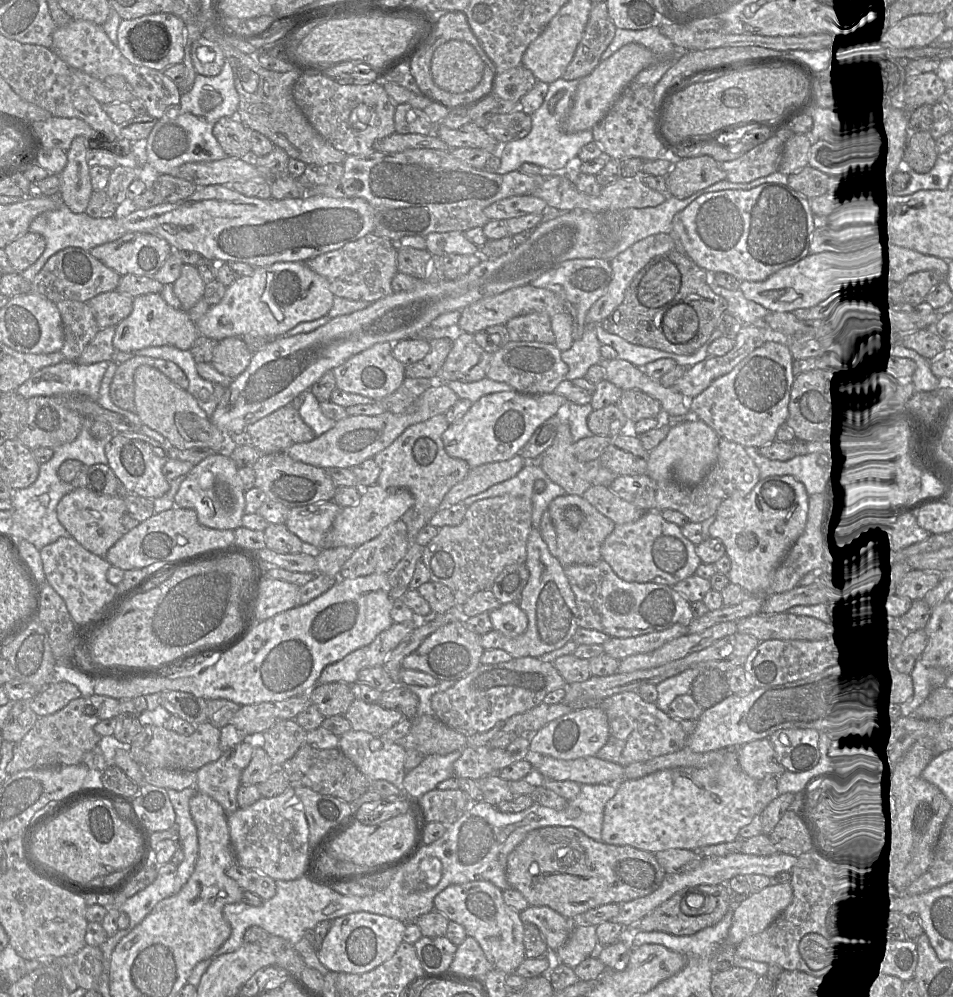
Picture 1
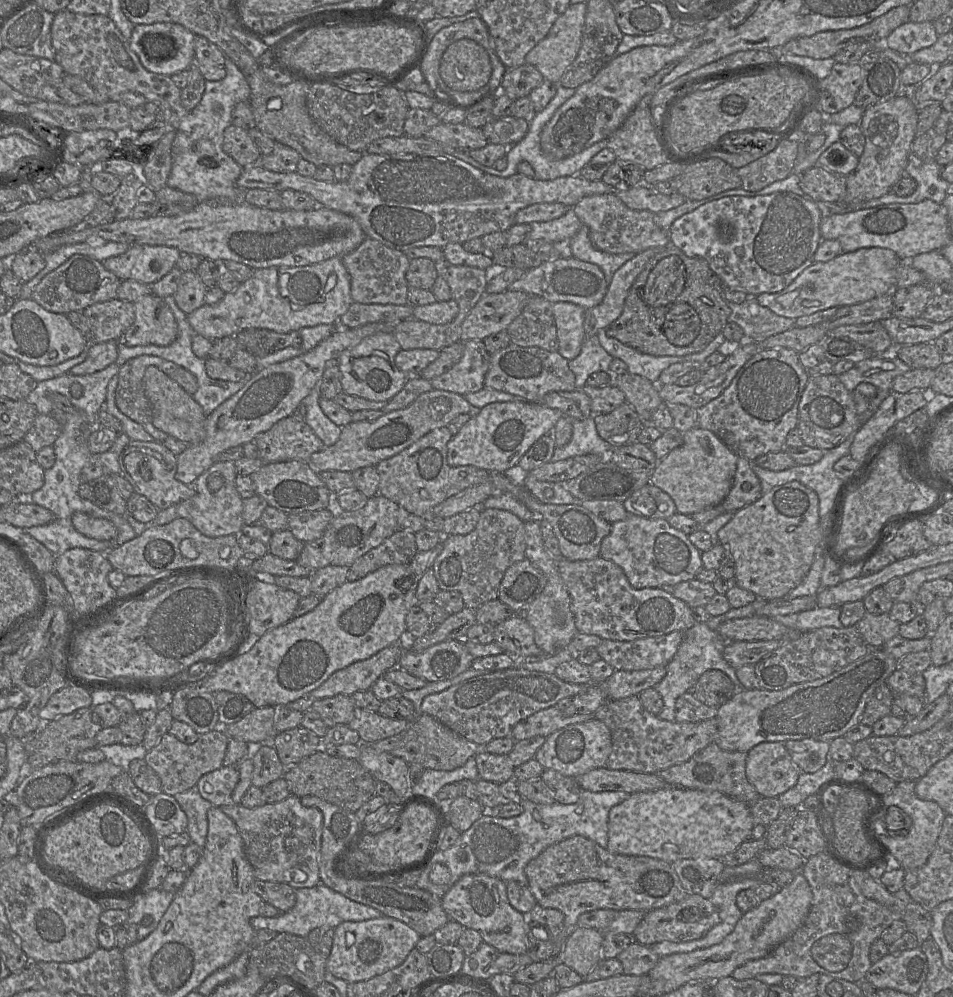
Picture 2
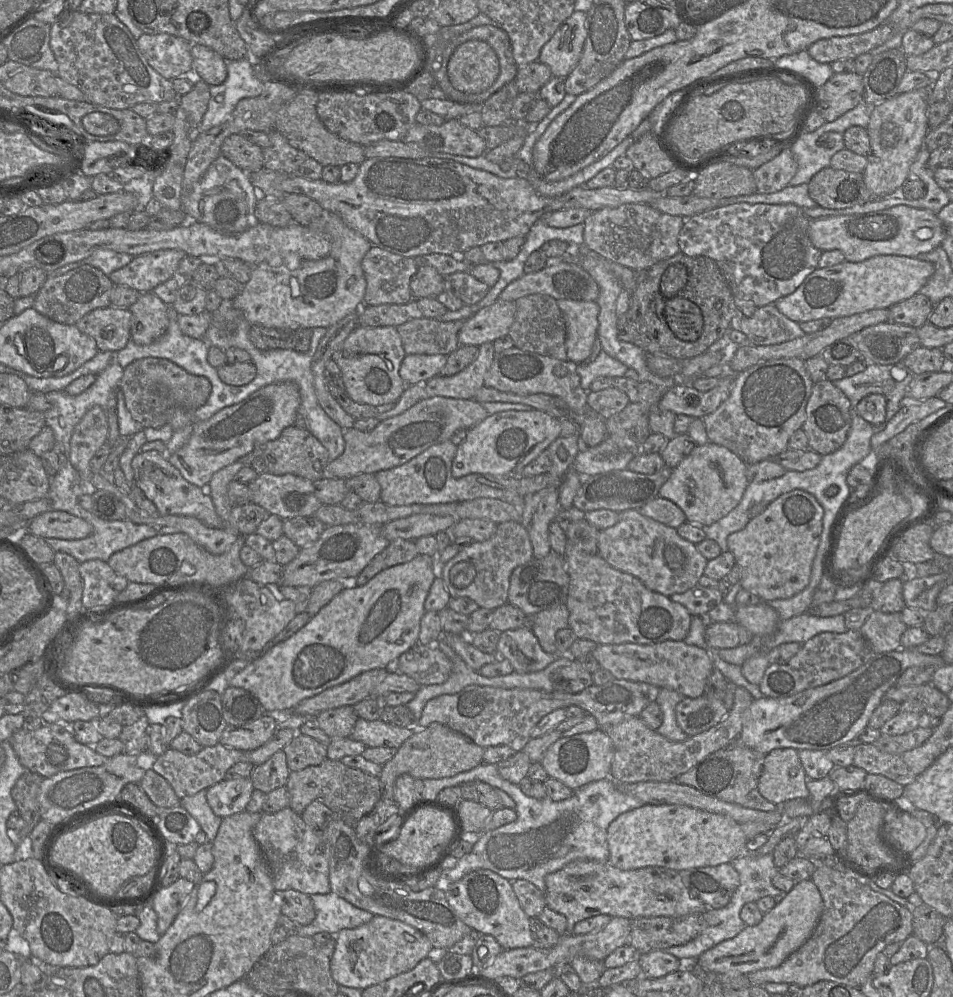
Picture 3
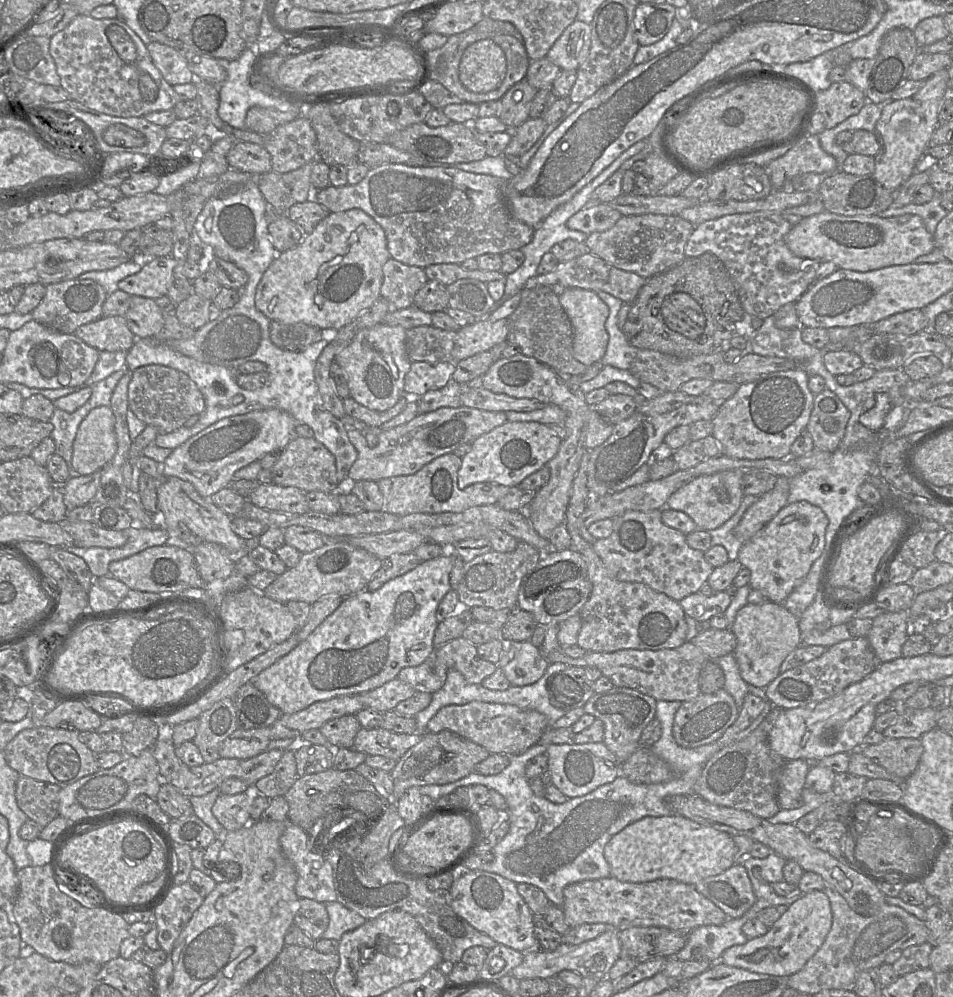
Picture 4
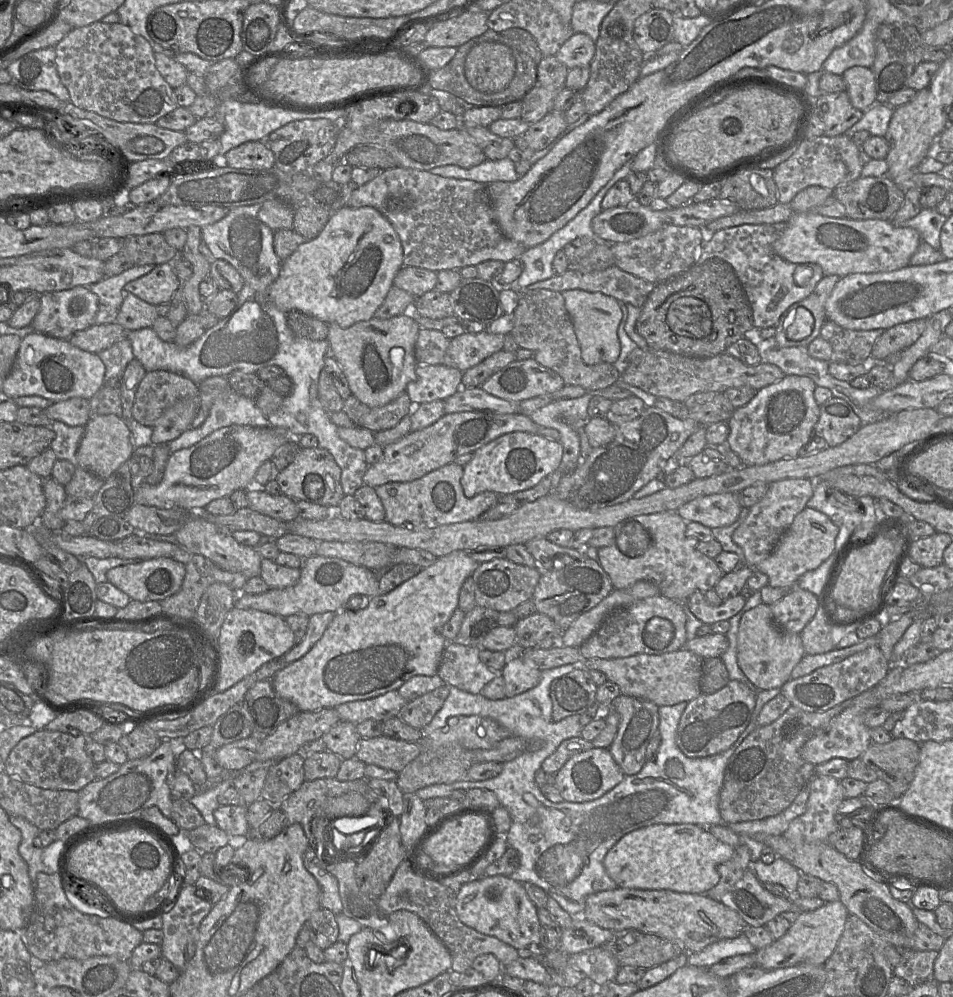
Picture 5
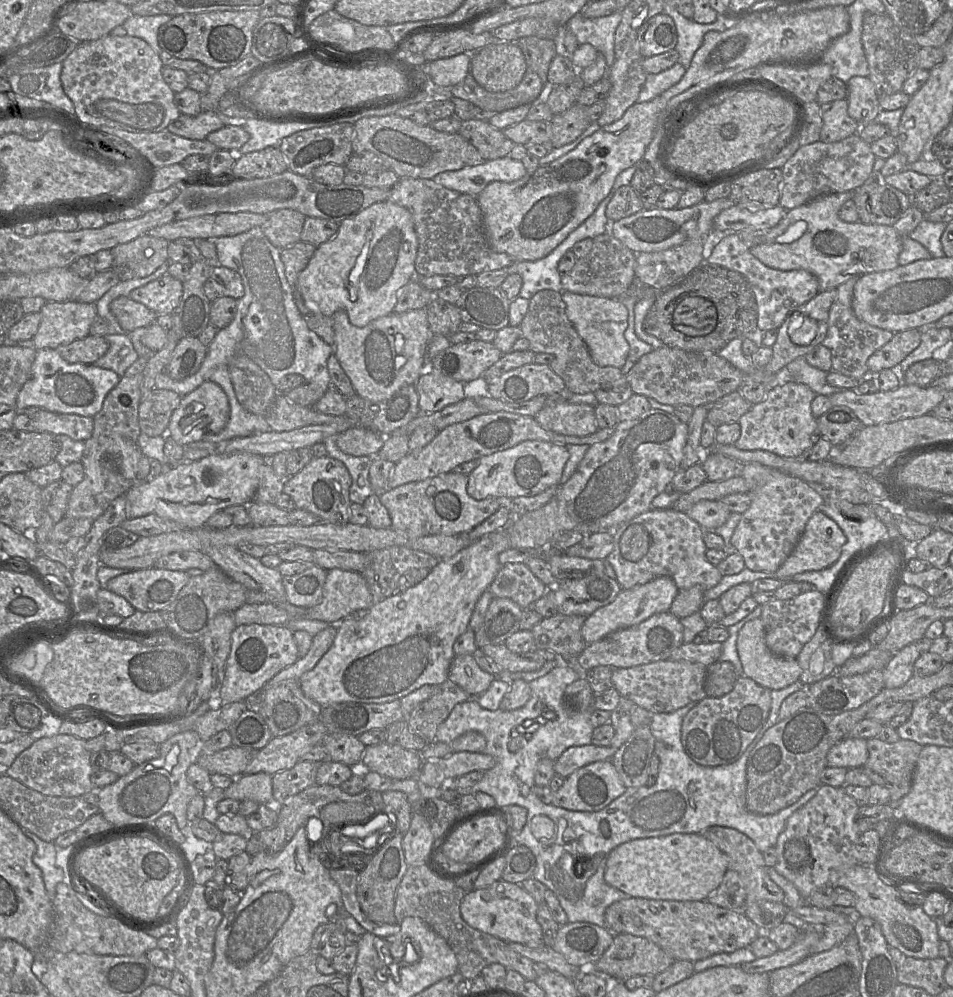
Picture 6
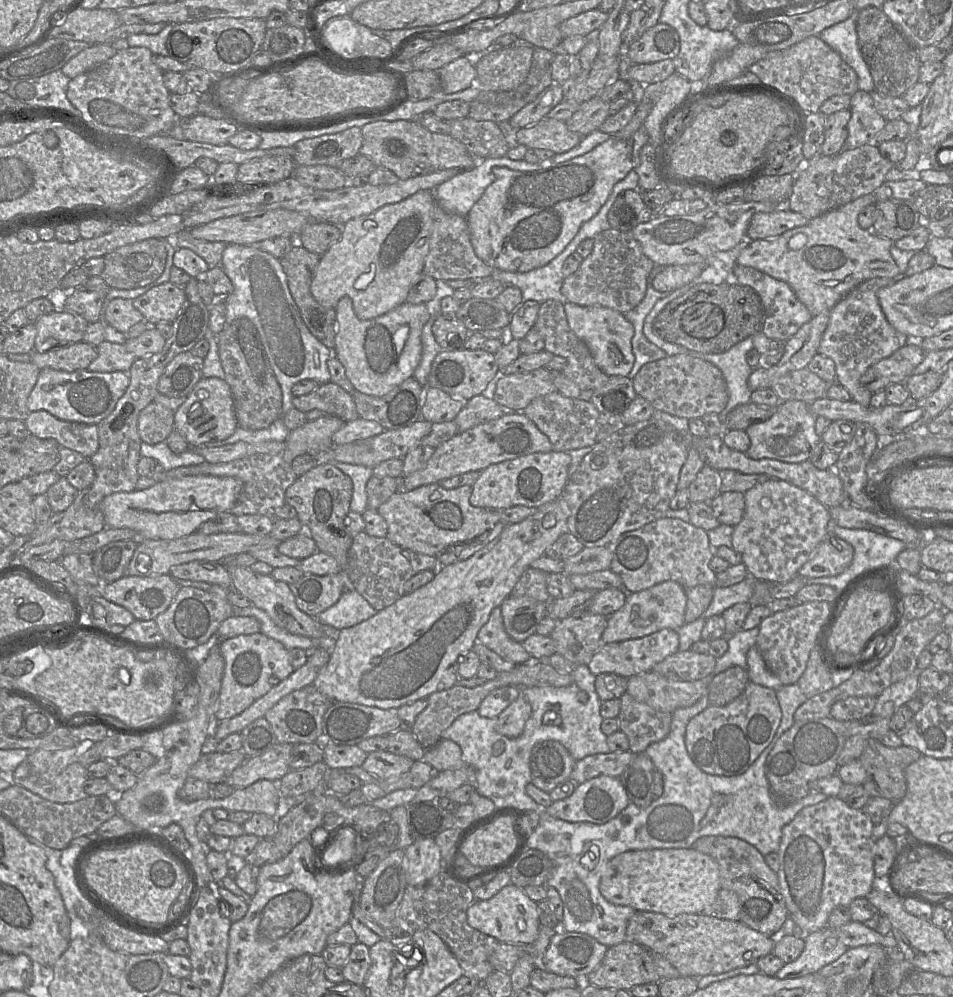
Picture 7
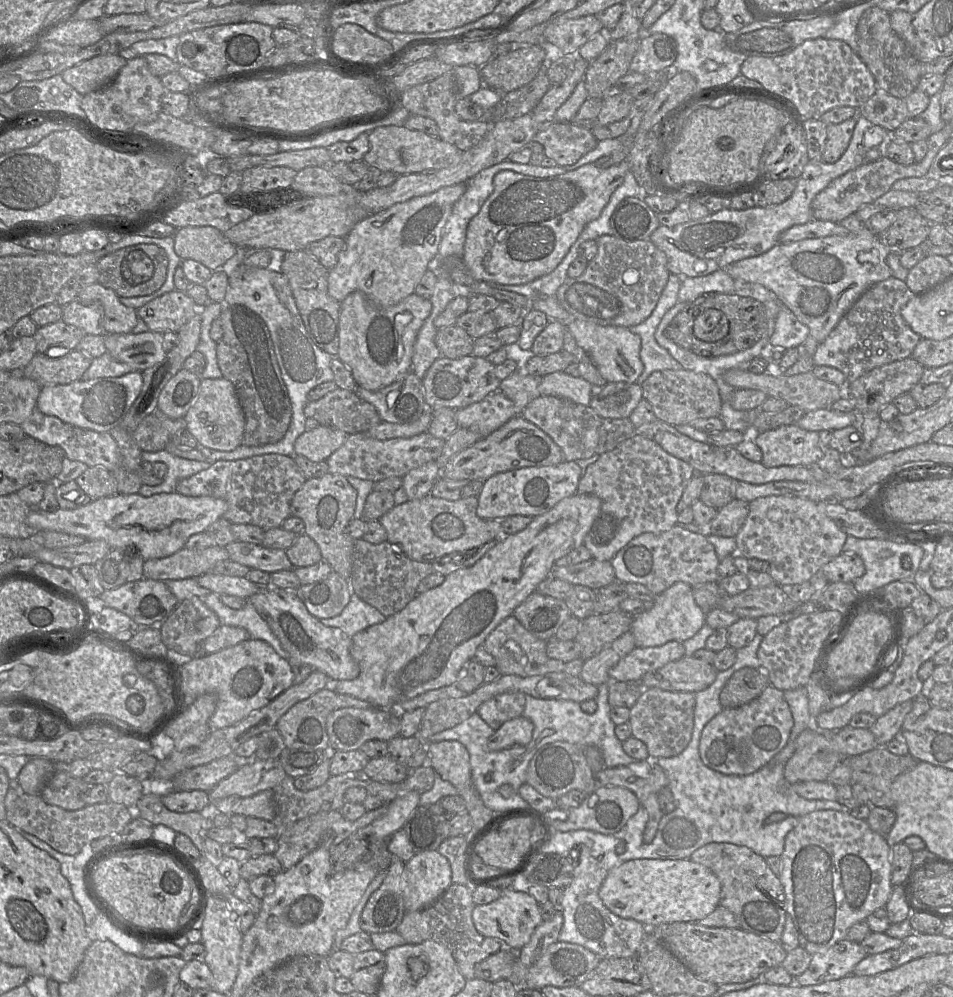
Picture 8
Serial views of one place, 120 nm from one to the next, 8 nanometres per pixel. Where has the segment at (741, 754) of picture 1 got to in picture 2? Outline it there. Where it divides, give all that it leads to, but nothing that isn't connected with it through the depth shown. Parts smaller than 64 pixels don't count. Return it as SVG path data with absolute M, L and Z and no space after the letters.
M762 742L747 752L746 776L762 797L779 797L795 786L800 771L783 742Z

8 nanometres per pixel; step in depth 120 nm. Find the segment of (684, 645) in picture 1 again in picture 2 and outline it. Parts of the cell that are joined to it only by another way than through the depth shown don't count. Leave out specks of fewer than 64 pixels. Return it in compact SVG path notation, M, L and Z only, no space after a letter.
M667 666L653 669L625 671L618 670L599 683L608 700L618 700L639 694L648 688L654 688L666 675Z

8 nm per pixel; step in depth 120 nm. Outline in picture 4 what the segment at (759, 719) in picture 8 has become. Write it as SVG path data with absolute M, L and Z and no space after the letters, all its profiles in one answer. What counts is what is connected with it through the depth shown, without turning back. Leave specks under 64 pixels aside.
M724 688L712 694L701 693L690 701L682 702L676 712L673 724L674 739L678 745L685 748L713 743L737 720L739 711L733 697Z

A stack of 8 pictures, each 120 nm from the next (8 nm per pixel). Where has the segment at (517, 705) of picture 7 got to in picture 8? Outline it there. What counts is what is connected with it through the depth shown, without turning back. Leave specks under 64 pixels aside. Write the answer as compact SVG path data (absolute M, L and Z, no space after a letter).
M524 716L511 719L494 731L488 739L488 748L500 751L525 746L531 741L533 730L533 723Z

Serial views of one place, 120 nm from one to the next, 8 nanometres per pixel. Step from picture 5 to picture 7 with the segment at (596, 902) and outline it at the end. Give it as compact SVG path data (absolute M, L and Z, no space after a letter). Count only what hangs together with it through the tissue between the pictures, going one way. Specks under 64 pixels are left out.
M636 911L629 919L626 940L637 943L668 960L682 976L701 977L729 972L773 953L774 938L758 932L741 921L700 914L669 917L661 913Z

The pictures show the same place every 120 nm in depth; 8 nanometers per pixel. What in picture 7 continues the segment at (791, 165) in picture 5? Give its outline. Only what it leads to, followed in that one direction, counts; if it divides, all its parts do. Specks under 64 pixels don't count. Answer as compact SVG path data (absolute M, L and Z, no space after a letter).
M863 145L832 156L818 153L805 161L794 173L789 209L813 219L874 192L886 181L889 170L896 166L880 154L877 146Z

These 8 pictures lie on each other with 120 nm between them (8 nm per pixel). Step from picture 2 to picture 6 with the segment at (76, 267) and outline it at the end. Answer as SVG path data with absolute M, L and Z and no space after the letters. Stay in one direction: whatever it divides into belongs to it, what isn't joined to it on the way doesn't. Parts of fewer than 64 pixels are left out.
M75 299L47 301L40 313L40 325L32 339L36 350L56 349L60 345L86 337L97 316L94 303L82 303Z

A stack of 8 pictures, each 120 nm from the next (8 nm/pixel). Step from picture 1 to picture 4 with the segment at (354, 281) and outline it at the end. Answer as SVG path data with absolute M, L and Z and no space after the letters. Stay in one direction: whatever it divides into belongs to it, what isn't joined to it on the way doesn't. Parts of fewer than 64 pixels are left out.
M391 257L383 265L380 297L386 299L393 309L409 307L413 305L417 291L428 280L423 268L404 264Z

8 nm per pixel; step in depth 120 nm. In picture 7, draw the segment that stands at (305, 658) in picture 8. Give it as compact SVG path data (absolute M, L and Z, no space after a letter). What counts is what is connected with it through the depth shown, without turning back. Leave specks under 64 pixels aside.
M226 566L226 568L231 576L232 588L248 598L254 606L264 610L278 627L291 634L312 639L313 649L321 648L329 654L333 652L336 640L326 636L323 625L317 618L298 608L289 584L276 580L272 575L256 573L250 567Z

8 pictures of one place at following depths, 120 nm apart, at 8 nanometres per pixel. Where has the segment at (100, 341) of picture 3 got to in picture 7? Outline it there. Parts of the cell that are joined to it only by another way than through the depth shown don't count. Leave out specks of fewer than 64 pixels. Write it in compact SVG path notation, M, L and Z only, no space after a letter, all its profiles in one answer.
M84 341L56 346L44 352L33 351L30 362L40 370L54 369L66 372L87 369L98 356L98 348Z

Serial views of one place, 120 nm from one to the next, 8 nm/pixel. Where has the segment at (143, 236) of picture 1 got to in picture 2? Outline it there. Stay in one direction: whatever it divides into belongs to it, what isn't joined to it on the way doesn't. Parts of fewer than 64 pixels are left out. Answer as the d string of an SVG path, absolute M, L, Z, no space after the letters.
M133 245L125 253L107 258L101 264L120 281L135 280L152 285L176 266L180 253L173 247Z

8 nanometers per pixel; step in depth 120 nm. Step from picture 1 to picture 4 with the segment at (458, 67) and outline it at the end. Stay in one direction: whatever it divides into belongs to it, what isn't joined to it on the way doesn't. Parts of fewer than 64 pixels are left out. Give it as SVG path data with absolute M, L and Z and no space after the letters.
M492 39L479 40L464 51L459 64L459 79L474 93L497 89L506 76L504 51Z

